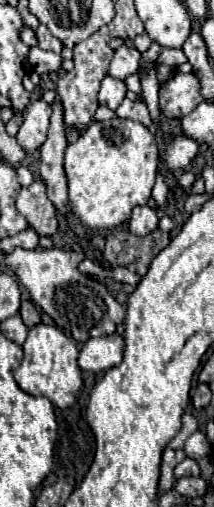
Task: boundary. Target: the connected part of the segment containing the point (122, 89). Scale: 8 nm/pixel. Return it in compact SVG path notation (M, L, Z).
M106 75L104 81L102 81L102 85L100 85L100 95L98 95L100 105L106 105L106 107L110 107L110 109L116 109L116 107L122 103L124 95L126 95L126 85L124 85L124 81Z

